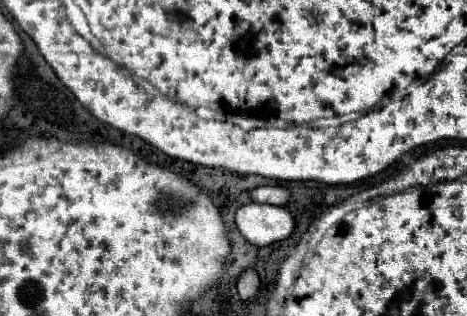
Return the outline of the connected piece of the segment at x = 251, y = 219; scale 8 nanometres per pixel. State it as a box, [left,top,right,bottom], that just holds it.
[236,202,294,248]

